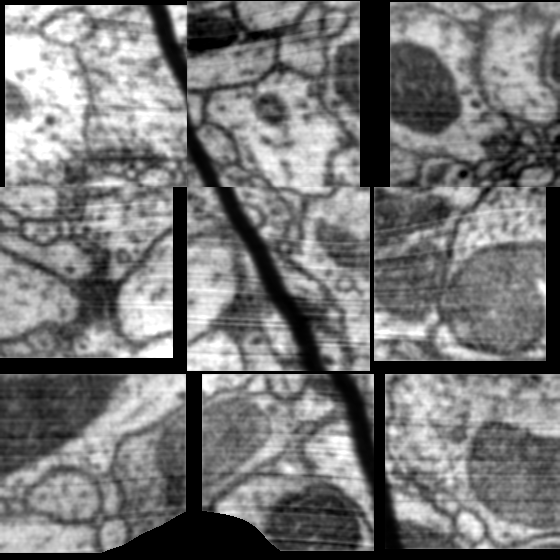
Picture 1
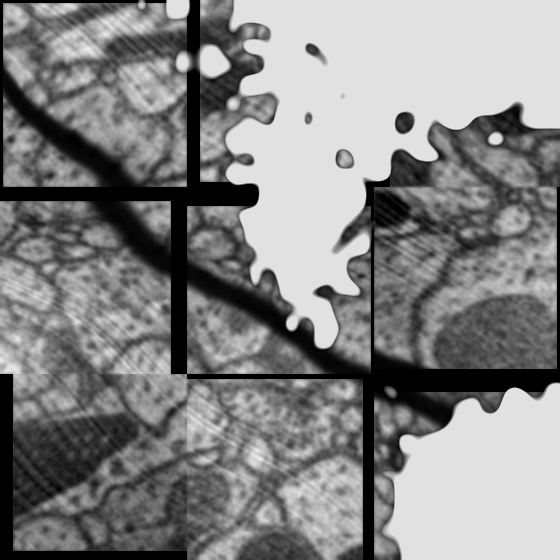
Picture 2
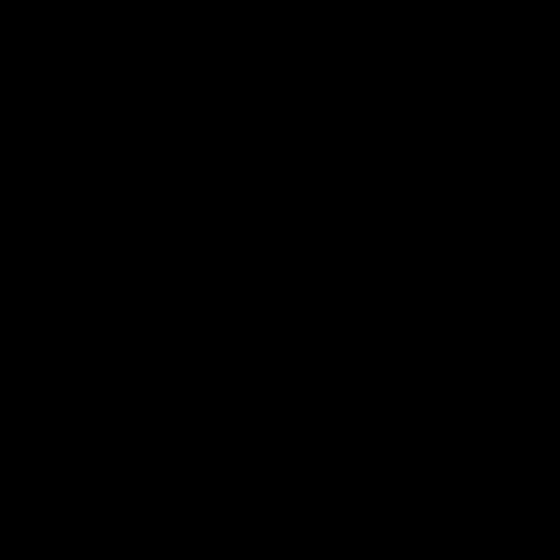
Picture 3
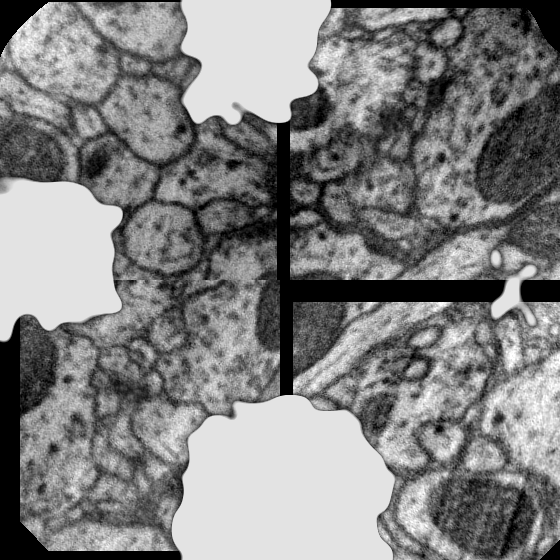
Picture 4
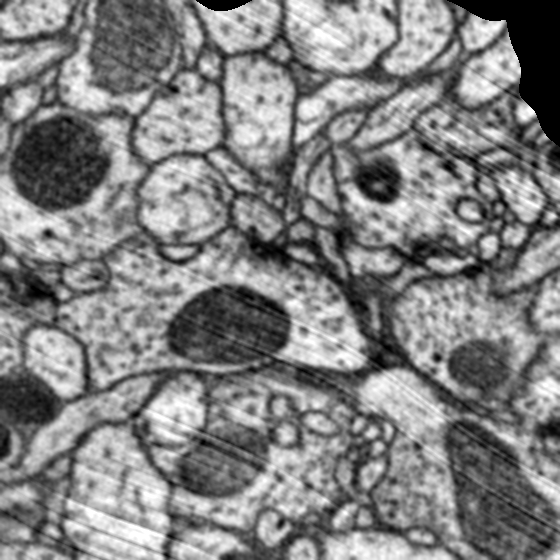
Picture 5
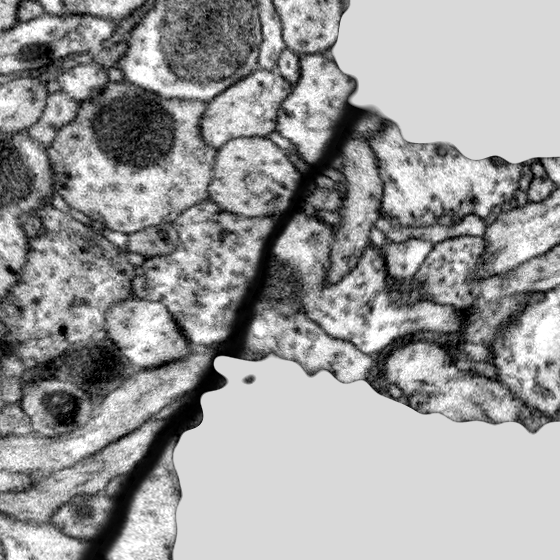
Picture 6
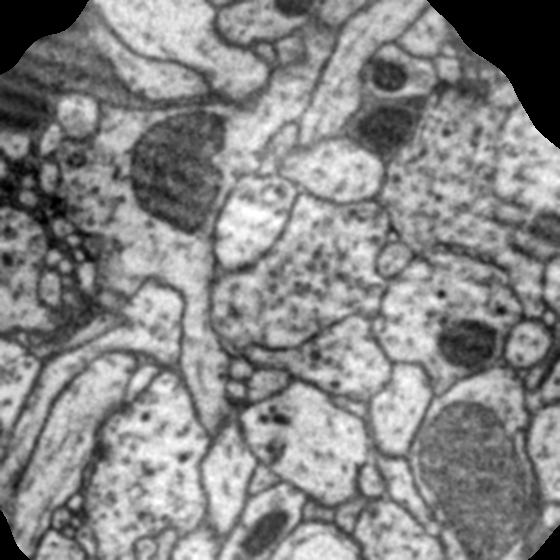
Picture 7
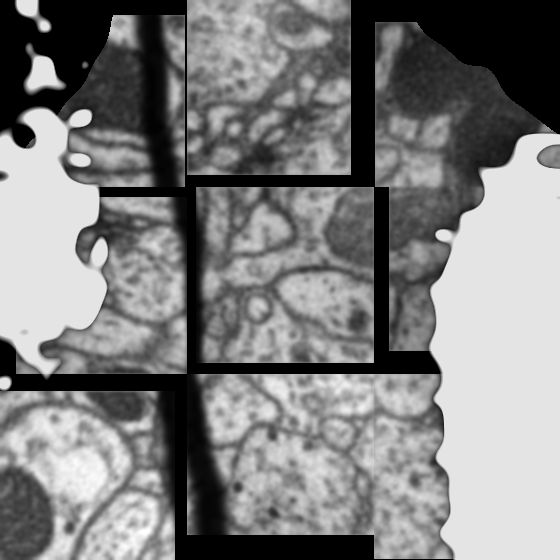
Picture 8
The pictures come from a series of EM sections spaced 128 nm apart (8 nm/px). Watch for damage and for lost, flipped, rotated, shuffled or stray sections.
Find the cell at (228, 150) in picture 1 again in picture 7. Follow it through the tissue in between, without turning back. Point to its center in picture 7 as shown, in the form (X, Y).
(262, 384)

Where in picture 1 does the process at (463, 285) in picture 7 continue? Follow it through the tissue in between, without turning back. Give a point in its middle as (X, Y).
(153, 70)

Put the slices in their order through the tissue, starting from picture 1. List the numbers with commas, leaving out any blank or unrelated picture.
1, 2, 4, 5, 6, 7, 8

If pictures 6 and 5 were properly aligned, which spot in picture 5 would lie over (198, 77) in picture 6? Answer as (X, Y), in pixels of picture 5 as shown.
(116, 96)

